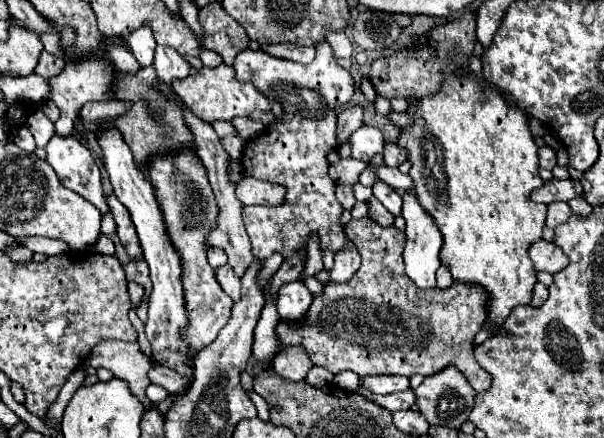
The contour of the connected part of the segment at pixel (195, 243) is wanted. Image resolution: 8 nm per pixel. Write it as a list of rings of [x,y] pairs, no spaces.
[[[192,150],[180,156],[152,158],[146,174],[148,174],[148,182],[154,186],[156,200],[162,206],[162,214],[164,214],[172,244],[176,246],[182,258],[182,270],[184,270],[182,284],[184,284],[184,296],[186,296],[186,310],[190,318],[190,324],[184,330],[184,338],[194,350],[200,350],[208,346],[216,338],[216,334],[222,330],[222,326],[228,322],[230,310],[234,304],[218,286],[214,278],[214,270],[208,266],[206,250],[204,250],[204,238],[208,236],[210,228],[216,224],[218,204],[208,184],[206,168],[202,166],[200,158]]]

